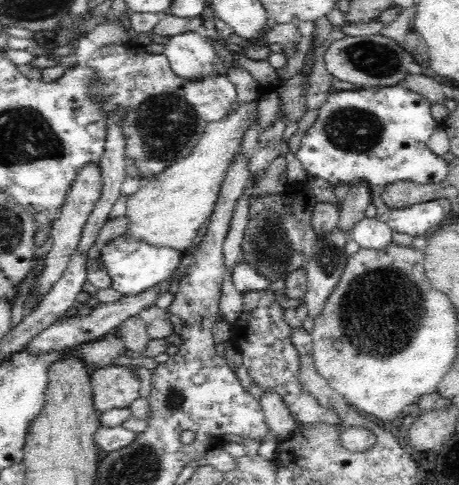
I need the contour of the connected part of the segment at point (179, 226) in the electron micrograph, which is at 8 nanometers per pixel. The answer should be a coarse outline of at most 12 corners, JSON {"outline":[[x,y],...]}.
{"outline":[[259,99],[127,197],[125,235],[183,253],[217,202]]}

